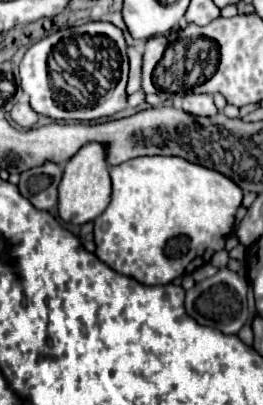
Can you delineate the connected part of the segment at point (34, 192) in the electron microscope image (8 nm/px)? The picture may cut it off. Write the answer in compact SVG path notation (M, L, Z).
M46 162L40 168L32 168L20 174L18 190L38 210L52 210L56 206L56 188L60 184L62 170L58 164Z

